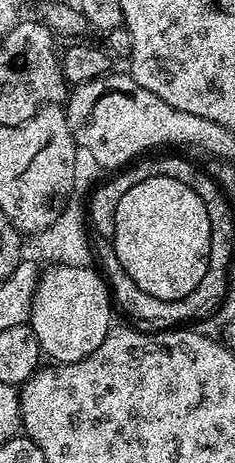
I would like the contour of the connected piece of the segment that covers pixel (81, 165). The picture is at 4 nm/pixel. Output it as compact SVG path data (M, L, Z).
M78 147L73 165L73 189L65 198L63 207L57 212L52 225L25 238L22 244L22 258L25 262L60 263L77 267L86 267L93 262L86 204L90 193L105 175L106 169L100 165L100 161L97 161L88 149Z

